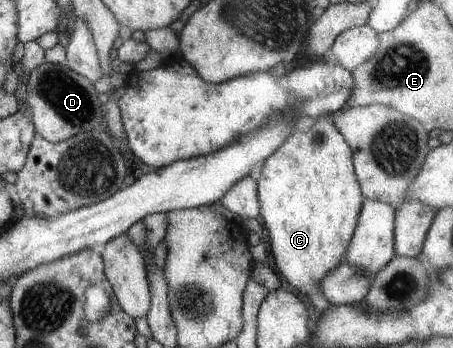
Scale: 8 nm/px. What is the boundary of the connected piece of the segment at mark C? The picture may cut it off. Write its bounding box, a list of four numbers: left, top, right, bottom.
[256,116,364,312]

